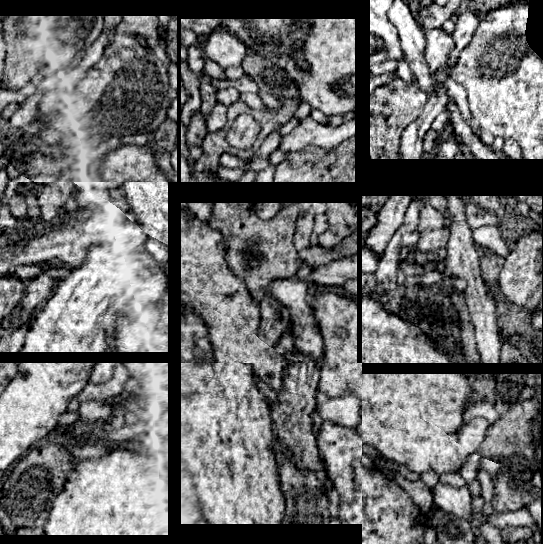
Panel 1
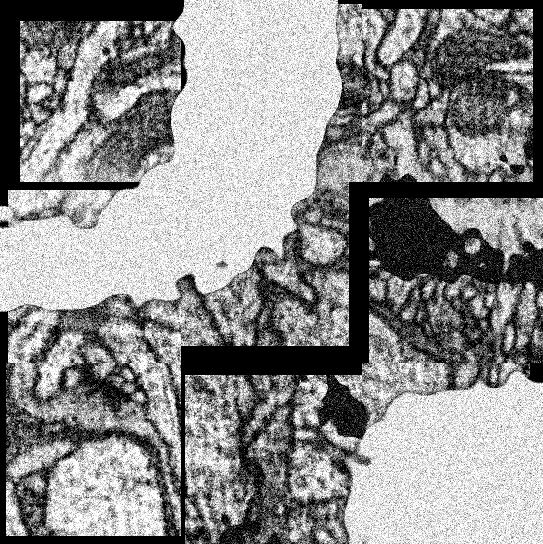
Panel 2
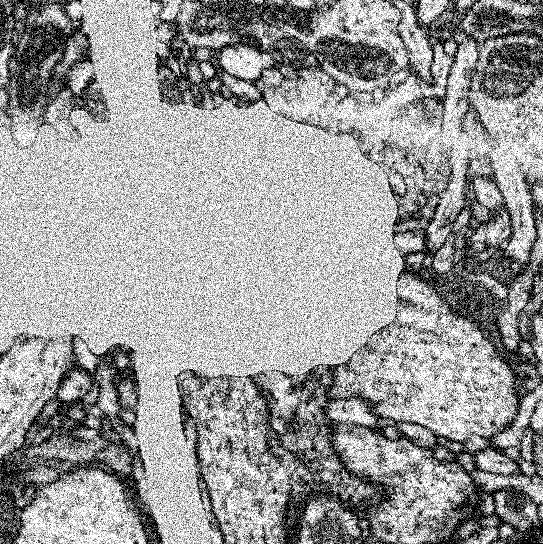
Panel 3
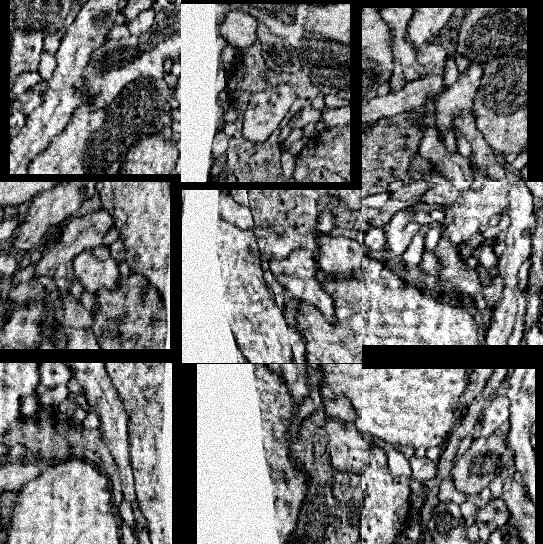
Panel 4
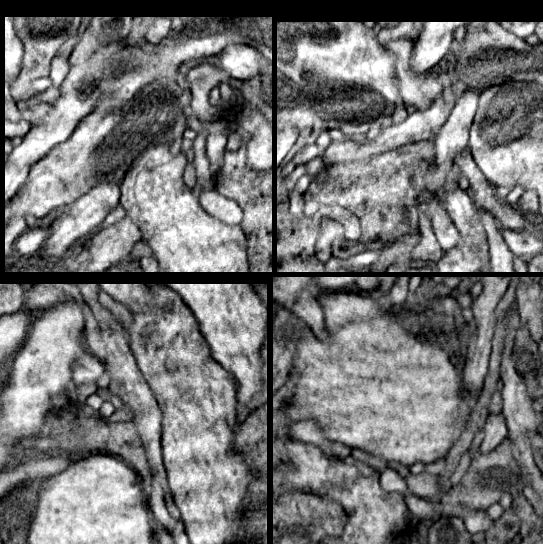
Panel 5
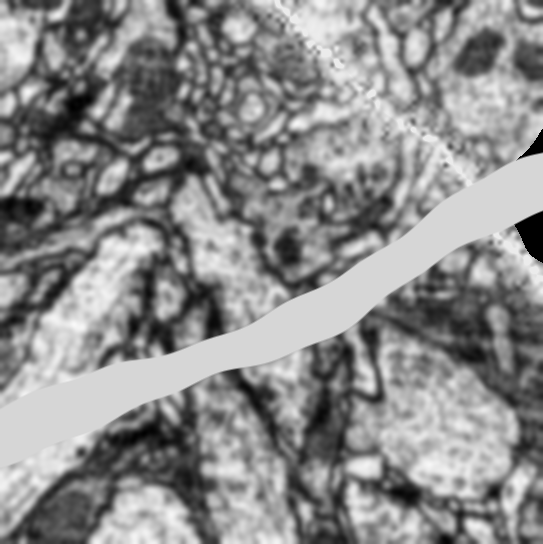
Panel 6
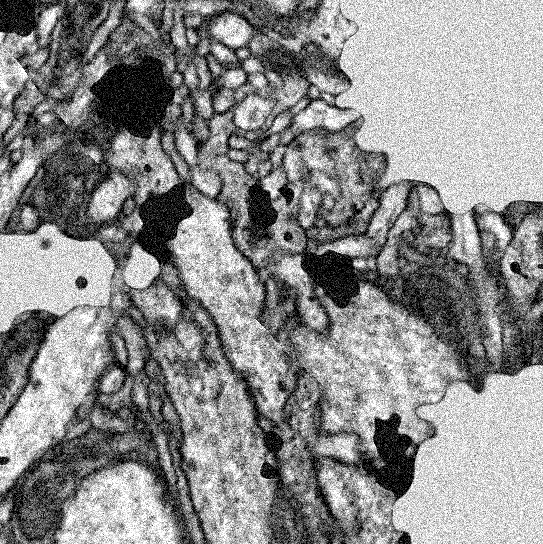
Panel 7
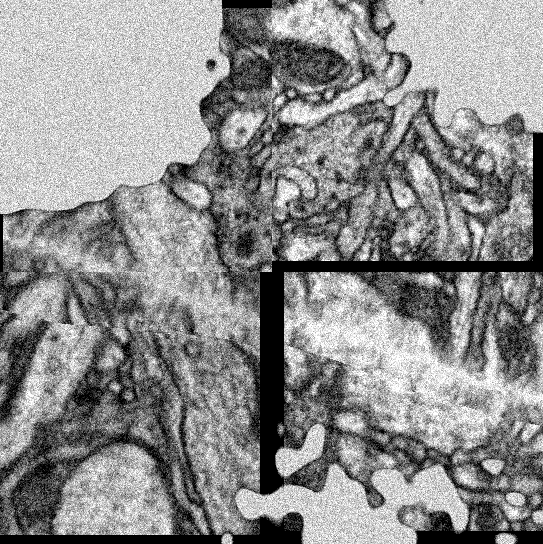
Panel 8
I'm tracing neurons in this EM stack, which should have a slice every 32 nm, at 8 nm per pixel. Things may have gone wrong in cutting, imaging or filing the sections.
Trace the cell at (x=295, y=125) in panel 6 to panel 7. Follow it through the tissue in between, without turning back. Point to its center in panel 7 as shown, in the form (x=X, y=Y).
(x=318, y=114)

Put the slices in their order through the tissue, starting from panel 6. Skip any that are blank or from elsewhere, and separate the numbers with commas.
6, 1, 7, 3, 8, 5, 4, 2

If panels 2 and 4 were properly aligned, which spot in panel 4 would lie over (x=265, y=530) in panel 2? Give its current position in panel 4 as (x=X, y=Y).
(x=310, y=533)

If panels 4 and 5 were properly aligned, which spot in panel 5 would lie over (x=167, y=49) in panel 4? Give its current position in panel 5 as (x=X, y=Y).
(x=183, y=56)

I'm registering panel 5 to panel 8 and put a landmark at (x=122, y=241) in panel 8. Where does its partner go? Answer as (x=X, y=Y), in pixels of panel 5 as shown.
(x=153, y=257)

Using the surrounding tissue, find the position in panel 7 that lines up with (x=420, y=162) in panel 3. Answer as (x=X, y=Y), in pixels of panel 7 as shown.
(x=360, y=168)

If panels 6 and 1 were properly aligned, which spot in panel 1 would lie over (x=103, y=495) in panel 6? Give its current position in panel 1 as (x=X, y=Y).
(x=73, y=462)

